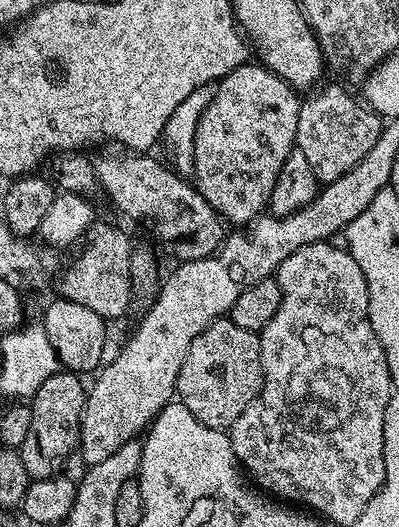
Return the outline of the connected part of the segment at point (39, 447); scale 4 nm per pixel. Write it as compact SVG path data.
M67 369L54 372L30 400L30 433L18 449L29 480L49 479L65 470L68 458L74 455L80 441L80 418L84 412L86 383L79 374Z

